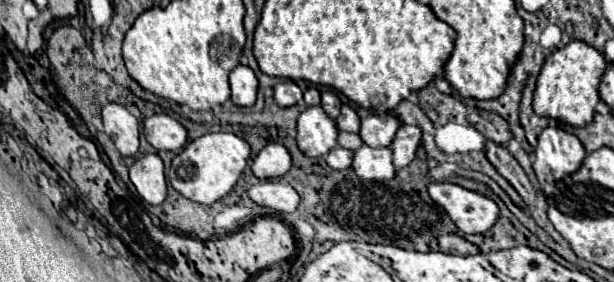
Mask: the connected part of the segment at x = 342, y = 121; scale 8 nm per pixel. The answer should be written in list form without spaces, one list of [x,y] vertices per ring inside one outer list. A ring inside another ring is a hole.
[[[347,104],[341,106],[341,114],[339,114],[339,118],[335,120],[335,124],[337,124],[339,130],[359,132],[359,116],[357,116],[357,112],[355,112],[351,106],[347,106]]]

